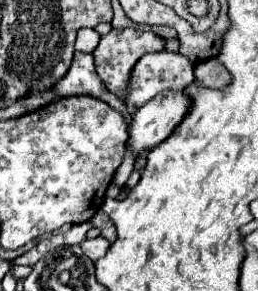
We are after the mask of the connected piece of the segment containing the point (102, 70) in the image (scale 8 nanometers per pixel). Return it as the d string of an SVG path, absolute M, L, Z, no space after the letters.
M129 27L129 29L113 29L105 37L101 37L99 47L93 53L97 75L103 81L103 85L105 85L107 91L111 91L113 95L117 95L119 99L125 99L127 89L129 89L129 81L131 81L129 79L131 77L131 69L135 67L135 63L145 53L159 53L163 49L165 49L165 39L159 37L153 31L141 31L141 29L135 29L135 27Z

